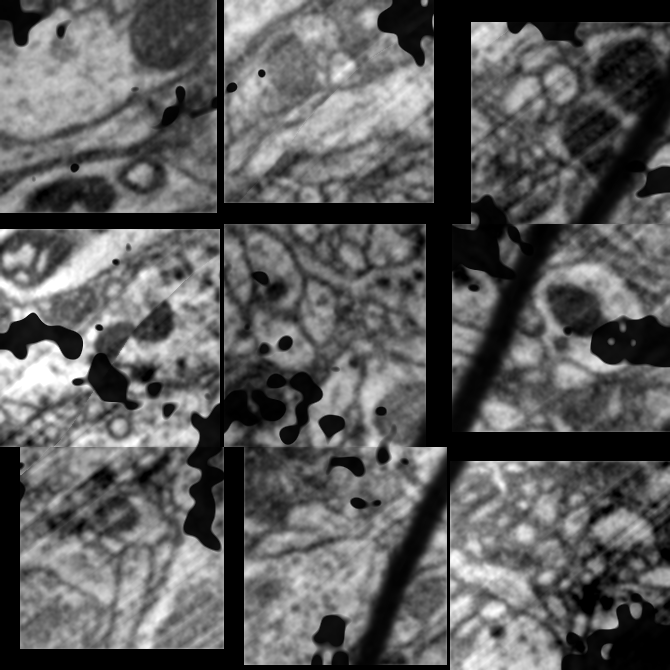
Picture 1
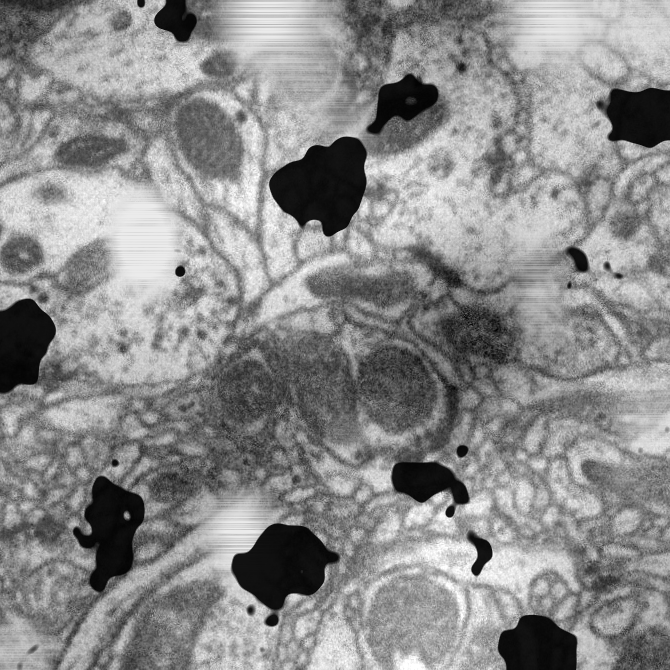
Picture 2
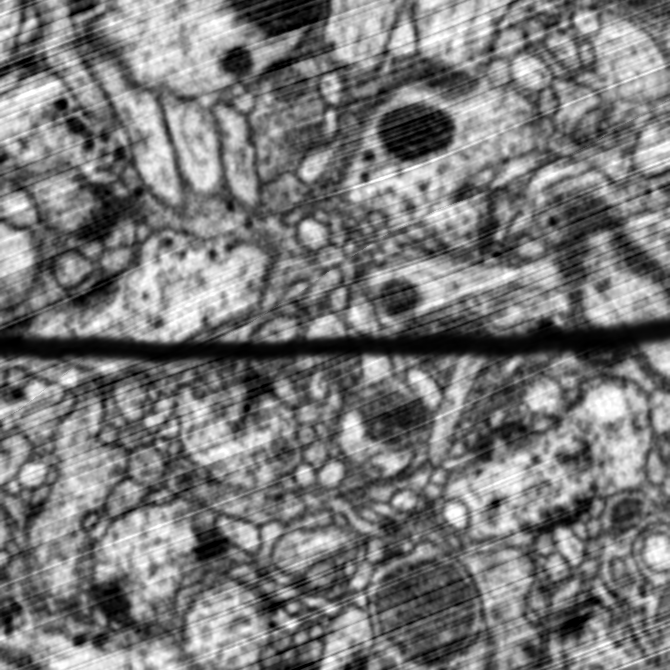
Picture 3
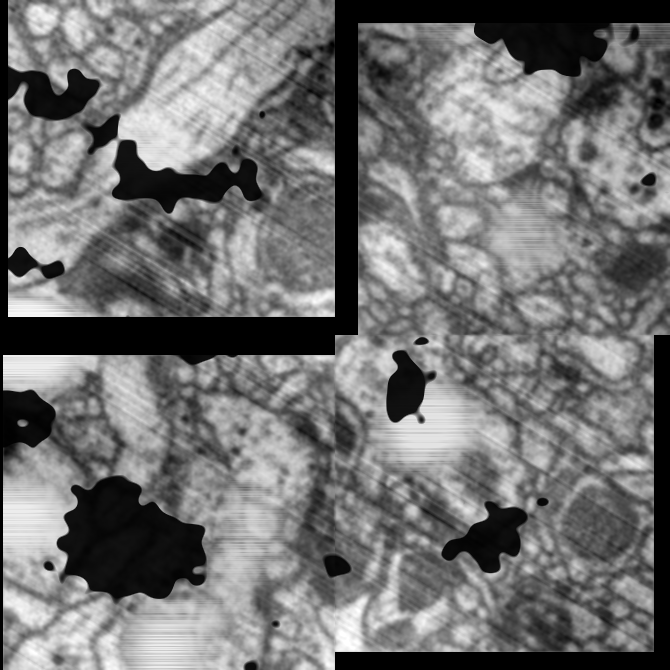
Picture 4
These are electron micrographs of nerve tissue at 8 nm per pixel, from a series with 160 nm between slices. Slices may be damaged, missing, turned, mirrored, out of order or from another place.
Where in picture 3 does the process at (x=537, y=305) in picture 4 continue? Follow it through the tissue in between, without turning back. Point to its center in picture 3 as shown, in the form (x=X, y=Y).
(x=15, y=450)

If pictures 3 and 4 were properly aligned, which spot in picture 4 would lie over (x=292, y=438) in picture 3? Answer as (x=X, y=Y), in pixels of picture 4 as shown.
(x=496, y=54)

